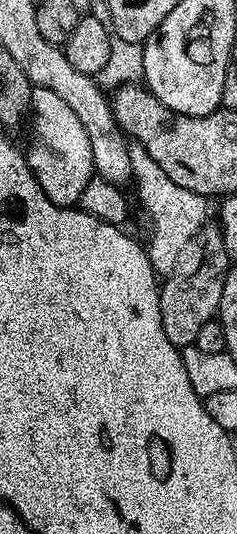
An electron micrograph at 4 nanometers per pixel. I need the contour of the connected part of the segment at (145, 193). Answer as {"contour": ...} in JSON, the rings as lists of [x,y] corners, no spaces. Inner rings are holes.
{"contour":[[[132,146],[129,150],[129,162],[133,184],[139,187],[139,198],[147,210],[147,220],[151,223],[151,241],[146,241],[145,244],[147,257],[156,274],[163,278],[170,277],[178,269],[175,267],[178,266],[183,251],[190,246],[191,239],[199,231],[199,235],[204,231],[208,223],[208,201],[193,190],[185,190],[185,186],[177,186],[177,182],[173,182],[173,178],[169,178],[165,170],[157,166],[157,162],[144,148]]]}

